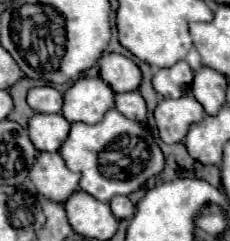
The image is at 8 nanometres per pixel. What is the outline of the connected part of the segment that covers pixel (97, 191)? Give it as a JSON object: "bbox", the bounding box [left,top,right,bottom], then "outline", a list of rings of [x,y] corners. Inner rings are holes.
{"bbox":[60,109,163,203],"outline":[[[110,109],[106,111],[104,119],[100,123],[94,123],[94,125],[86,125],[86,123],[72,123],[70,127],[70,133],[68,133],[68,139],[62,143],[60,147],[60,155],[64,159],[64,163],[68,165],[70,171],[80,171],[82,179],[80,179],[80,189],[86,191],[88,195],[92,195],[94,199],[102,201],[102,203],[108,203],[114,195],[130,195],[132,191],[140,189],[150,177],[158,175],[163,170],[162,167],[162,155],[156,153],[156,157],[152,159],[146,159],[146,167],[140,171],[140,179],[128,179],[128,181],[116,181],[116,179],[104,179],[100,175],[100,167],[98,167],[98,153],[110,145],[116,137],[120,135],[142,135],[142,125],[136,123],[136,121],[130,121],[130,119],[124,119],[124,115],[120,115],[120,111],[116,109]]]}

